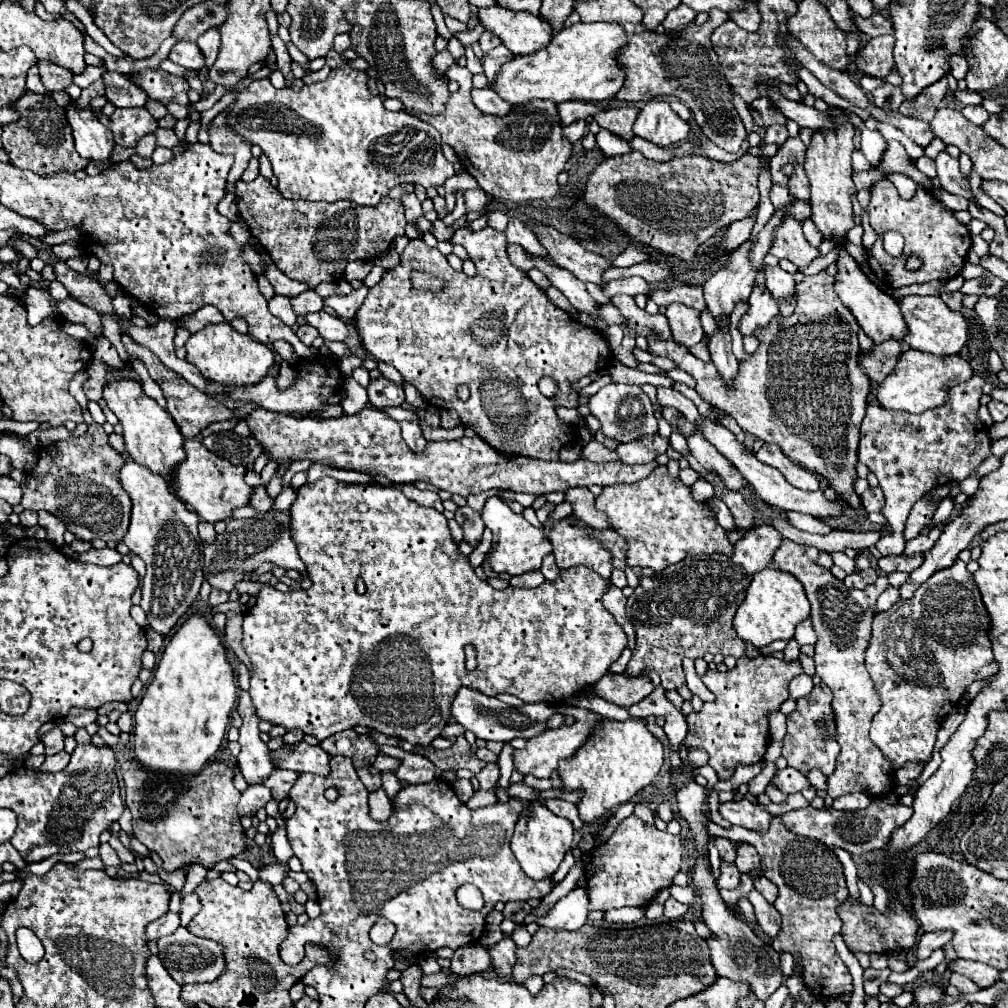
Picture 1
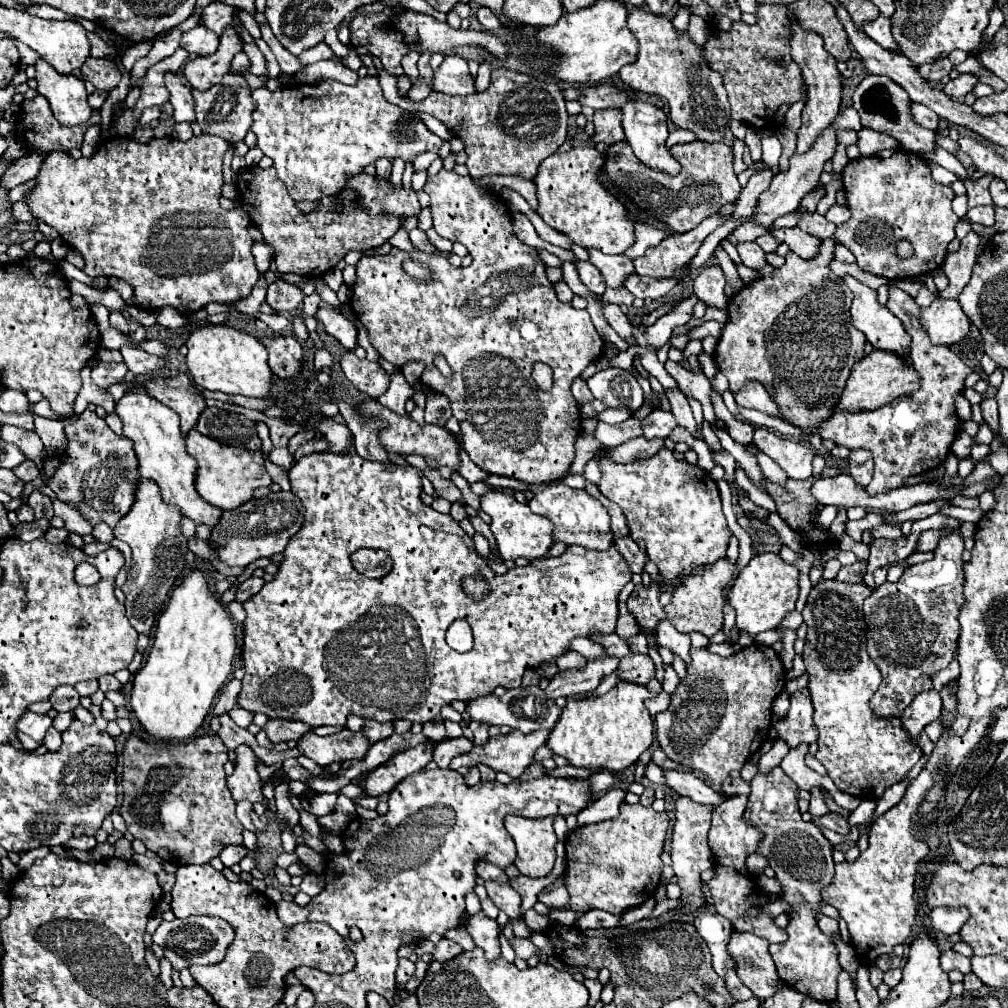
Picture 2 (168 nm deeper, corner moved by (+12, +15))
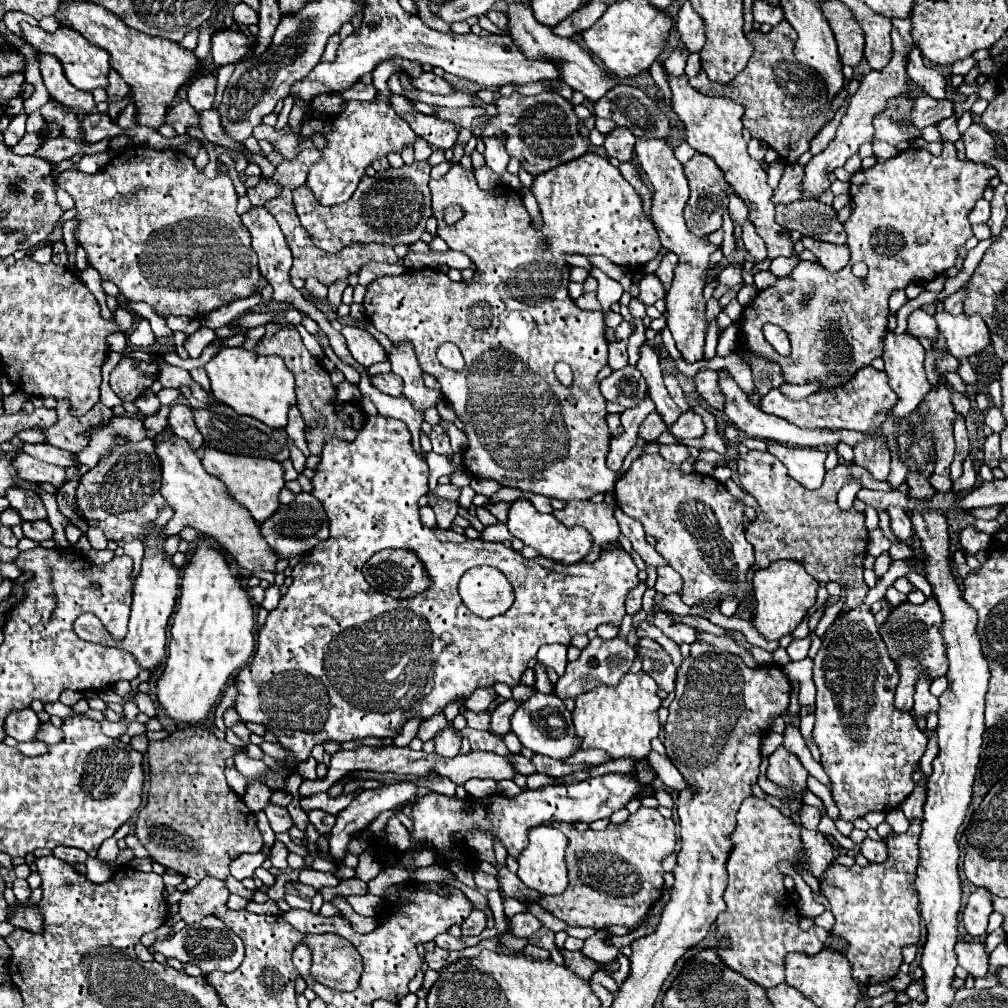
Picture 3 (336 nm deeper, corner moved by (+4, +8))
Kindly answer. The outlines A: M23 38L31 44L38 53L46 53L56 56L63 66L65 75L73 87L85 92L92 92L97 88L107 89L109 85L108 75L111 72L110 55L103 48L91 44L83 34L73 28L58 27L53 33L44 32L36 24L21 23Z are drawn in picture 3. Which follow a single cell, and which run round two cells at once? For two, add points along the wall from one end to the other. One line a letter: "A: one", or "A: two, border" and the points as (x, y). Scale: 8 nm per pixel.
A: one

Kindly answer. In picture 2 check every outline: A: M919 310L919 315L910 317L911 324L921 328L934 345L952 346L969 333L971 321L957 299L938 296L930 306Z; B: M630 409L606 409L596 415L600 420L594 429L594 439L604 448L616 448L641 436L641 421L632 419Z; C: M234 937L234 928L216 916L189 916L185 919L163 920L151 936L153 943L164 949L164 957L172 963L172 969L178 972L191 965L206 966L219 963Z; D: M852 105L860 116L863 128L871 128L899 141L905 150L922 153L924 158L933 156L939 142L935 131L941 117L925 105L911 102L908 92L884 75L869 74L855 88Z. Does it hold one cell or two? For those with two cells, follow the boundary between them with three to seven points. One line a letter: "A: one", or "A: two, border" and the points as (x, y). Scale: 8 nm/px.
A: one
B: two, border (630, 418), (626, 418), (618, 424), (607, 424), (600, 421)
C: one
D: two, border (911, 102), (908, 106), (911, 118), (934, 132)

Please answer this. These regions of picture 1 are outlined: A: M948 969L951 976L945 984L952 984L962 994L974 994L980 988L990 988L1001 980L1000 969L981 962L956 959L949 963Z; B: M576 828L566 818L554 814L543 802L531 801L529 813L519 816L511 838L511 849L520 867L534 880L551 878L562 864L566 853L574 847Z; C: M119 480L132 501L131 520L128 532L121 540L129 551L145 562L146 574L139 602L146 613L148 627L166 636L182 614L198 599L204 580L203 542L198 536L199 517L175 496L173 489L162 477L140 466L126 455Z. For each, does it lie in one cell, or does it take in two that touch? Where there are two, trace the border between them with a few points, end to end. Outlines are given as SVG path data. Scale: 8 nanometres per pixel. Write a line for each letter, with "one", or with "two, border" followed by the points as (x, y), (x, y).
A: two, border (951, 973), (963, 974), (980, 987)
B: one
C: one

